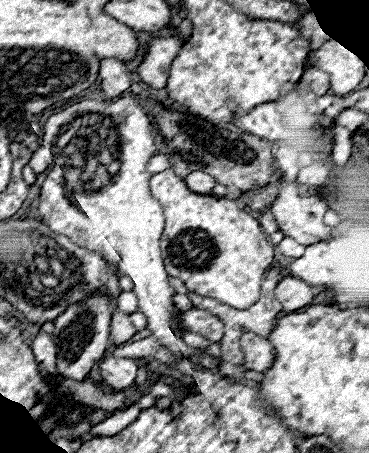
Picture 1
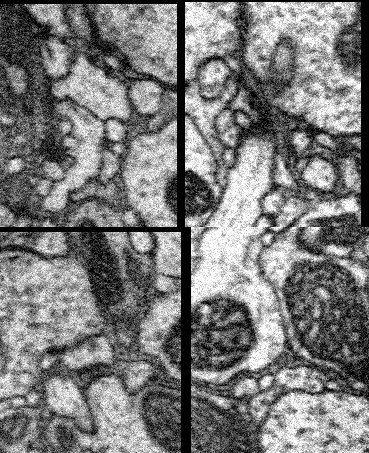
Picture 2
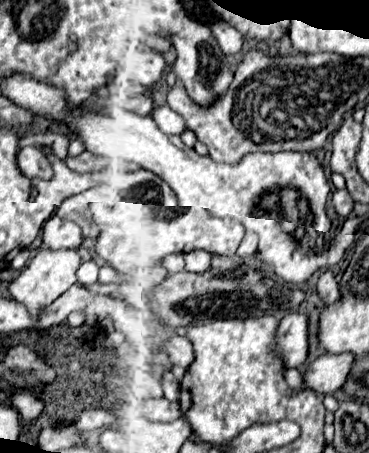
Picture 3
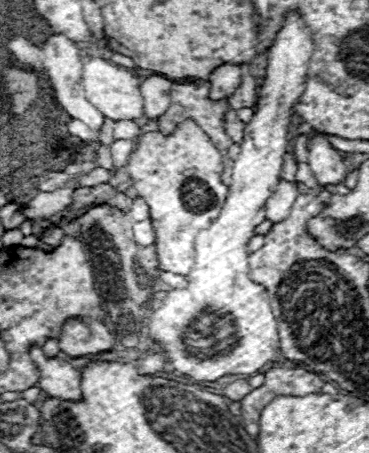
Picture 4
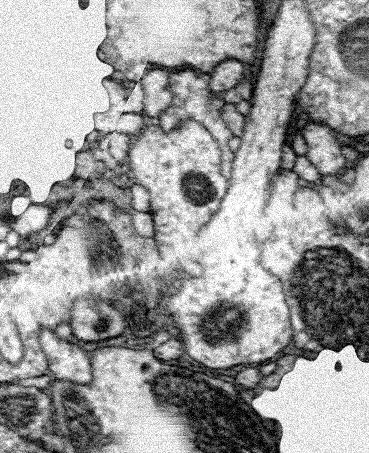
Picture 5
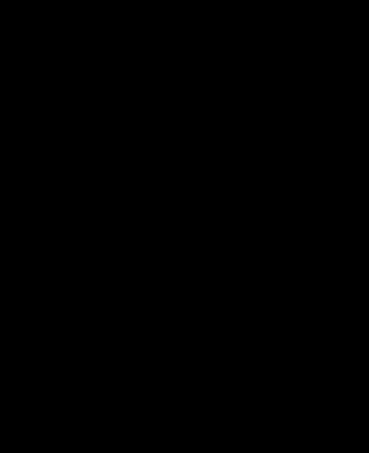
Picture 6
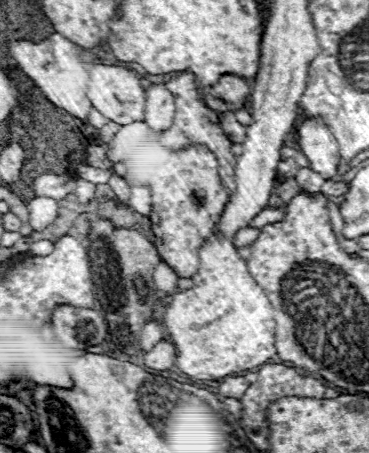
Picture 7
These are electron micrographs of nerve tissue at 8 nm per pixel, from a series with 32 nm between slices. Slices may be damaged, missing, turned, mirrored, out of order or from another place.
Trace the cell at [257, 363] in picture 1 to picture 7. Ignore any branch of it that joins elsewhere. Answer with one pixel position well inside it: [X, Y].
[236, 89]

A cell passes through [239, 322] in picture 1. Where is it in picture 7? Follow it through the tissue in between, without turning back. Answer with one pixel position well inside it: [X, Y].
[194, 122]

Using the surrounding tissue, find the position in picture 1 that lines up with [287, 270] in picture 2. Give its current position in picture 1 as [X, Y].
[90, 271]

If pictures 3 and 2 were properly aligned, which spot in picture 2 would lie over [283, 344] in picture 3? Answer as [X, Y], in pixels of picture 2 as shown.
[78, 340]

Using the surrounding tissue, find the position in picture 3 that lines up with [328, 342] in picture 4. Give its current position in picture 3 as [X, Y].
[316, 104]

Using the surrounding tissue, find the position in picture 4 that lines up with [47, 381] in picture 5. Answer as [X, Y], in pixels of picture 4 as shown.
[34, 393]

